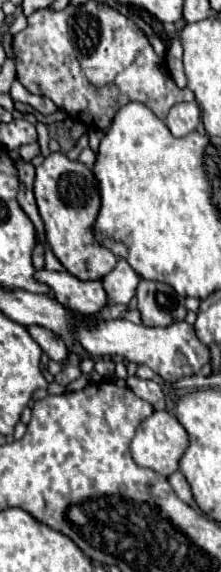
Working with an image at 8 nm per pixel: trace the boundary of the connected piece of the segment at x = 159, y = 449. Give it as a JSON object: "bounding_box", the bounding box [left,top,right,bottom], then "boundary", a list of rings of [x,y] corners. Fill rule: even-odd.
{"bounding_box":[131,411,189,477],"boundary":[[[155,411],[151,417],[147,417],[139,425],[139,429],[131,441],[131,457],[139,467],[153,469],[153,471],[161,473],[163,477],[169,477],[171,473],[175,473],[179,469],[179,459],[185,453],[187,445],[189,445],[187,431],[175,419],[175,415],[169,411]]]}

